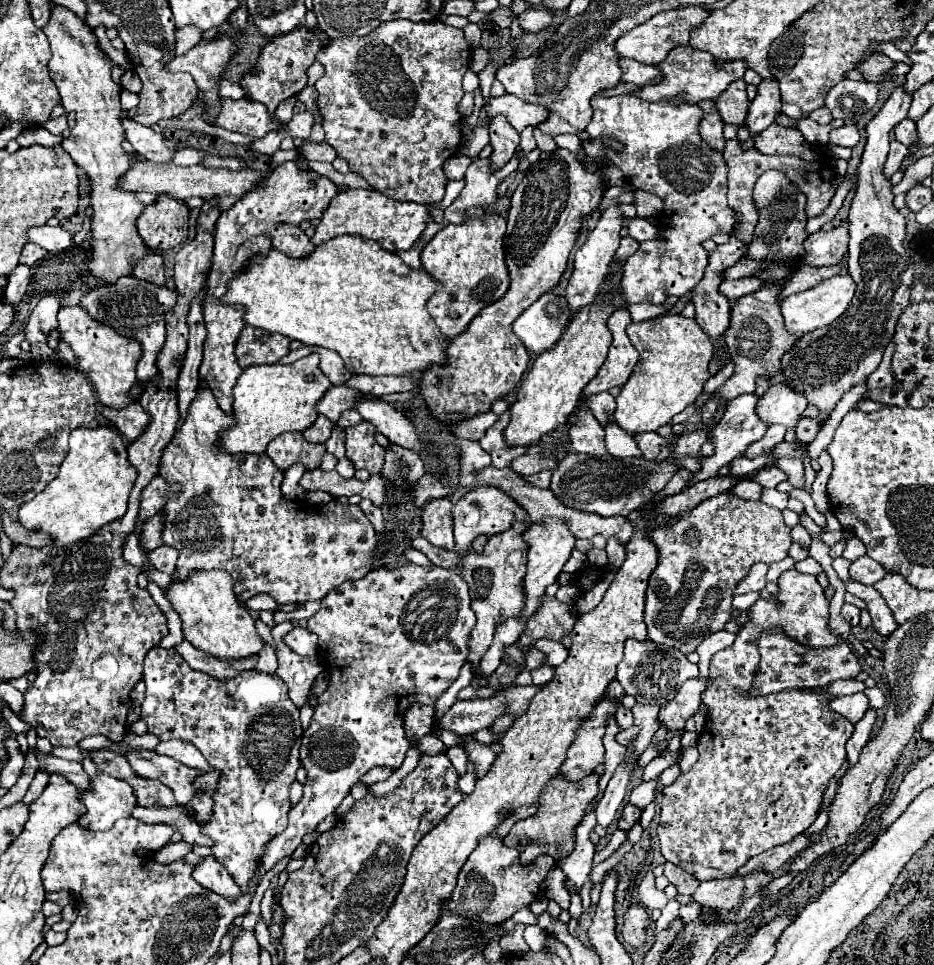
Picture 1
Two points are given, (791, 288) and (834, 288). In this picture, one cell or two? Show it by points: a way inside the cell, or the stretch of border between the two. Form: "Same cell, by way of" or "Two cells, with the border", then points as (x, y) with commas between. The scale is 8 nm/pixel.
Two cells, with the border (781, 301), (792, 294), (809, 290), (825, 279), (829, 280), (846, 271)

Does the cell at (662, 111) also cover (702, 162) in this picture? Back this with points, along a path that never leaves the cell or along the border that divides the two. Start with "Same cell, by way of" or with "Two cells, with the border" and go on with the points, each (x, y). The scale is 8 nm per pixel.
Same cell, by way of (671, 114), (687, 159)

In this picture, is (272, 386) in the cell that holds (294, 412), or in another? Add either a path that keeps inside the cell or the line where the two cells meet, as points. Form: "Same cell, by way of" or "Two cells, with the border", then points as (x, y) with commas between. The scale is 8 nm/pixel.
Same cell, by way of (281, 405)

